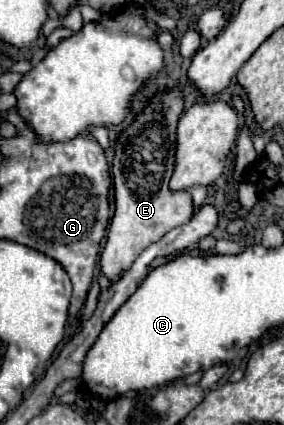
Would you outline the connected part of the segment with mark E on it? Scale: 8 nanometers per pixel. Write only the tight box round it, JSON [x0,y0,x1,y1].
[100,90,194,282]

